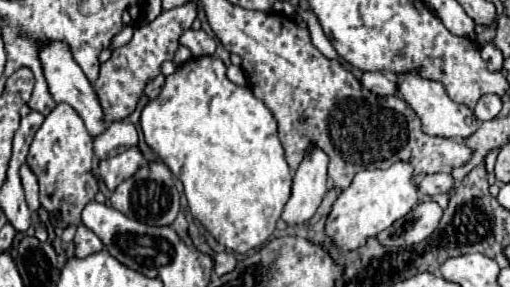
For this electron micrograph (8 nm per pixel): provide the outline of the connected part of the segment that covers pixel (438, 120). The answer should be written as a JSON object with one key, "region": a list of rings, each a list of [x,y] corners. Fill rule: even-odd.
{"region":[[[413,69],[413,71],[407,71],[407,73],[397,73],[397,89],[399,89],[399,95],[405,99],[405,103],[409,103],[409,107],[421,119],[423,131],[427,135],[465,139],[473,131],[477,131],[477,127],[479,127],[479,121],[477,121],[477,117],[473,115],[473,111],[469,107],[459,105],[453,99],[449,99],[445,87],[441,83],[433,81],[433,79],[421,77],[419,69]]]}

